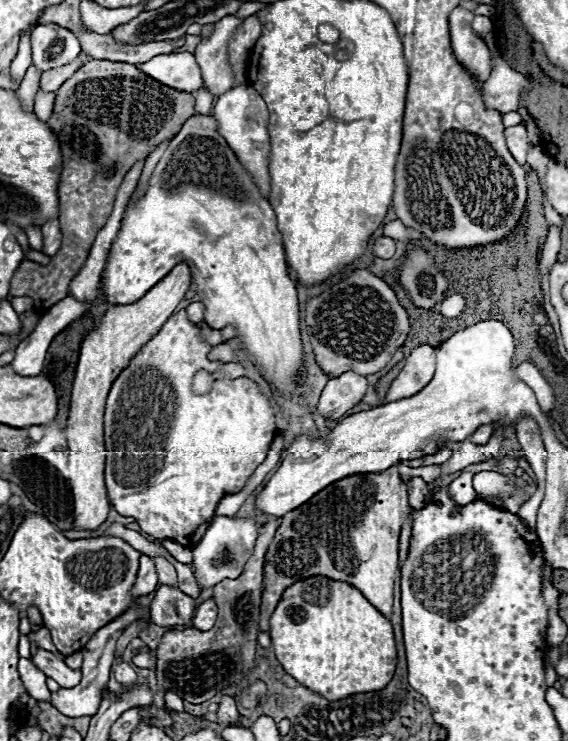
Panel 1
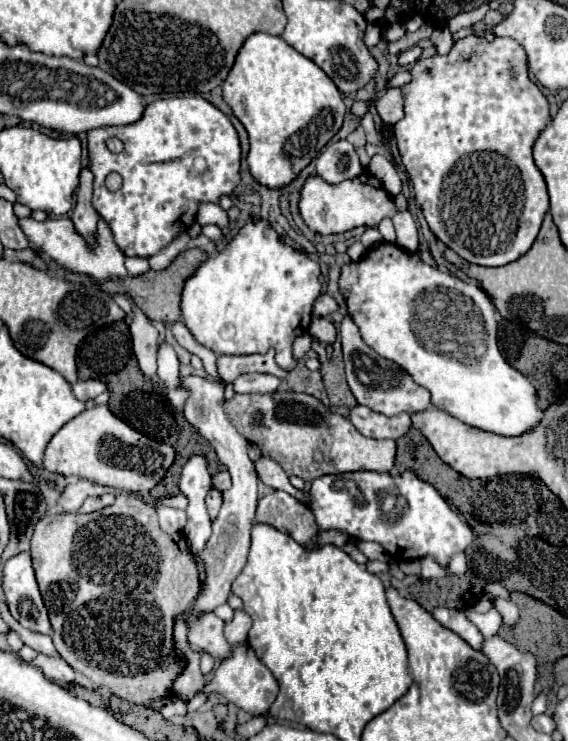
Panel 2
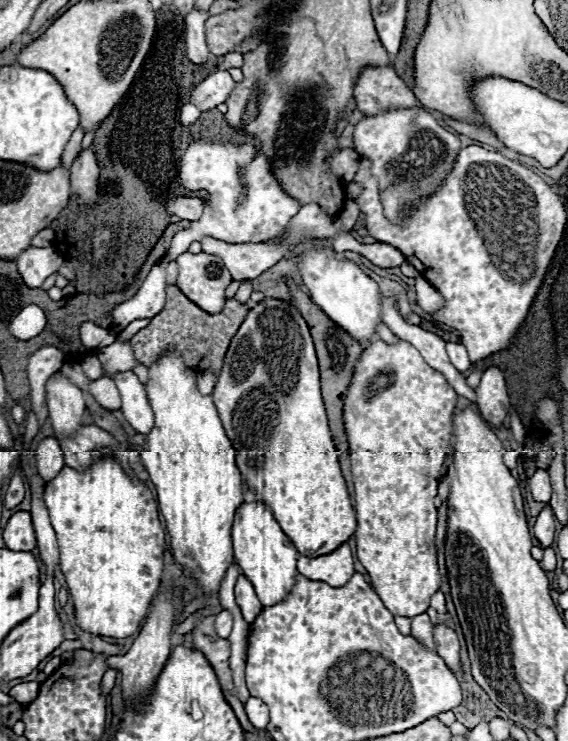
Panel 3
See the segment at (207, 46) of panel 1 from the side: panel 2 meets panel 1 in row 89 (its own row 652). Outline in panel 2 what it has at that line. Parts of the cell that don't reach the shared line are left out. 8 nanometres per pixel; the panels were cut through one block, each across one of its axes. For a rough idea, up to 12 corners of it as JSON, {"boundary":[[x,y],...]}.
{"boundary":[[210,614],[190,618],[188,640],[216,660],[230,658],[224,622]]}

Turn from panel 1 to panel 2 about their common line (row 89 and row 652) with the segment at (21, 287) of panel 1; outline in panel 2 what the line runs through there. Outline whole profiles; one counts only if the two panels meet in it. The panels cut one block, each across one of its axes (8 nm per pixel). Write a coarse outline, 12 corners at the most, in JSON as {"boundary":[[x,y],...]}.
{"boundary":[[118,494],[46,514],[32,564],[60,656],[132,704],[170,696],[182,534]]}

